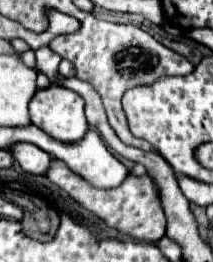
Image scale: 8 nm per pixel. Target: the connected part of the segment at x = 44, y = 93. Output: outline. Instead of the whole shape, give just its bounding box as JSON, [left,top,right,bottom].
[29,85,89,143]

